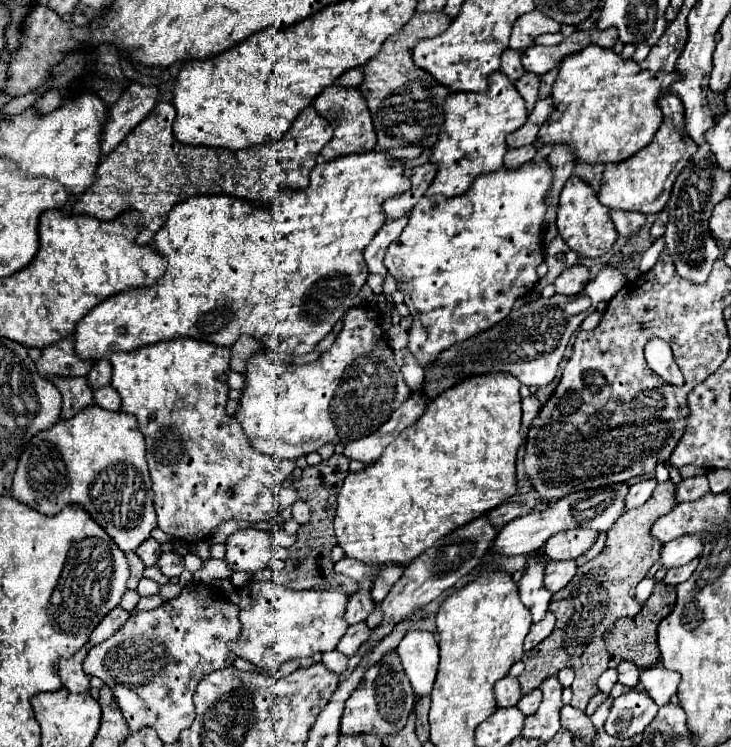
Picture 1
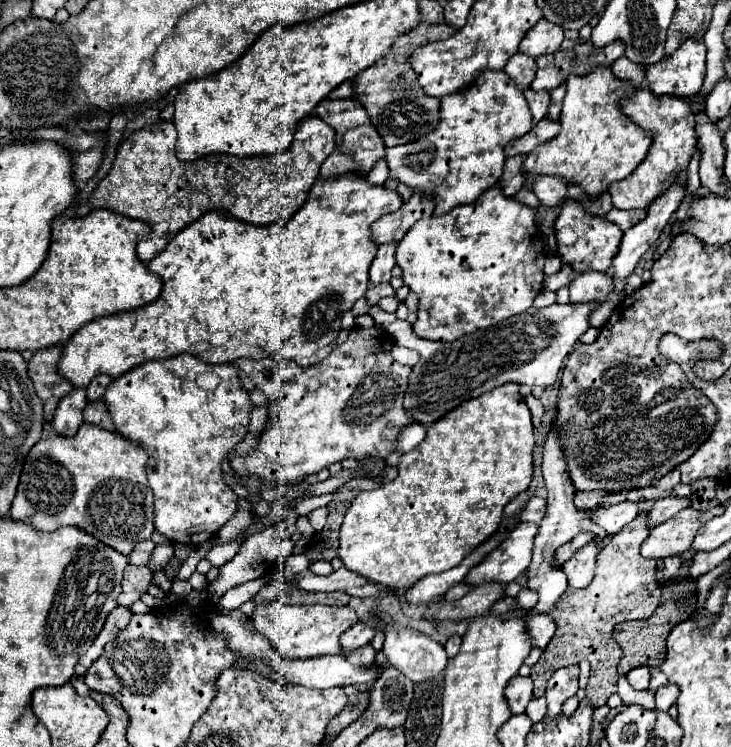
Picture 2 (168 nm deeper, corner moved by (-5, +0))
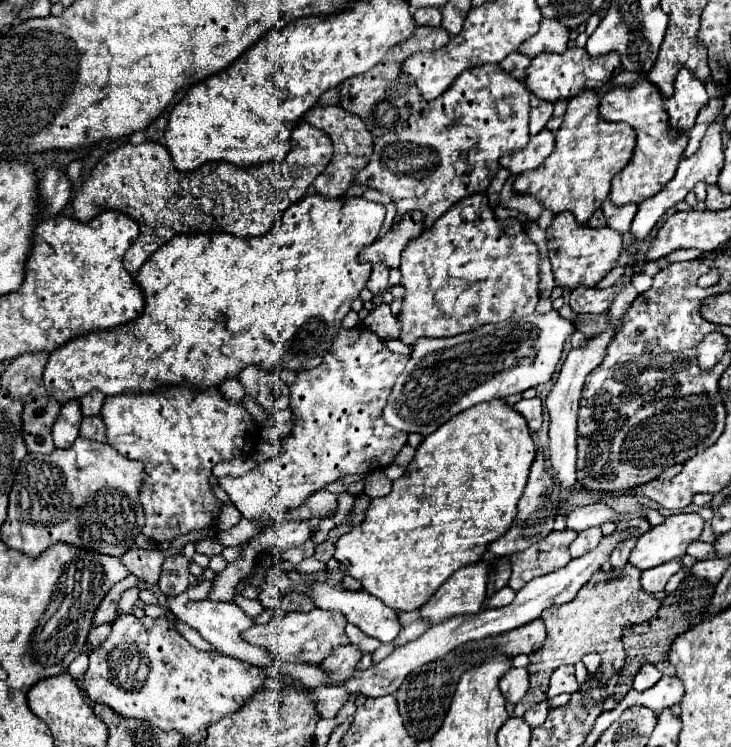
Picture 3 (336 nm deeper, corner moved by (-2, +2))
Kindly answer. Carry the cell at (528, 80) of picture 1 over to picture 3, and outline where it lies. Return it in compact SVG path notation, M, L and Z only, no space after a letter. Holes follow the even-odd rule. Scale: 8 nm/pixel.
M536 95L530 97L530 103L532 103L532 113L530 113L530 135L536 135L540 133L548 119L552 117L552 111L554 111L554 105L552 103L544 103L544 99L536 99Z

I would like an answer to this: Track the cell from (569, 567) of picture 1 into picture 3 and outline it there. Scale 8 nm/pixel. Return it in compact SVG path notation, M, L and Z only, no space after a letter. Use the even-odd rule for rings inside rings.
M592 527L592 529L586 529L586 531L578 533L578 537L576 537L576 539L572 541L572 545L570 545L572 557L580 557L580 555L592 551L594 547L598 547L600 539L602 539L600 527Z

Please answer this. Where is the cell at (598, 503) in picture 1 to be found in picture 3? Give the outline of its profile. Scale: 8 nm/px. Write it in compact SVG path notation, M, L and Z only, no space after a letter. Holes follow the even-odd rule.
M480 561L458 569L420 609L420 619L430 625L444 623L458 615L472 615L484 605L484 587L490 561Z

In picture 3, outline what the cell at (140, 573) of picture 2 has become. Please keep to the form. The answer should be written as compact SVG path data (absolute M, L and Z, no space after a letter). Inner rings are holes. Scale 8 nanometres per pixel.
M128 575L126 579L122 579L120 583L116 583L116 585L106 593L106 597L104 597L102 603L100 603L100 607L96 609L94 619L92 619L92 627L102 625L102 623L110 623L110 621L114 619L114 615L116 615L116 605L118 605L120 595L122 595L126 589L134 587L136 583L138 583L138 579L136 579L134 575Z

